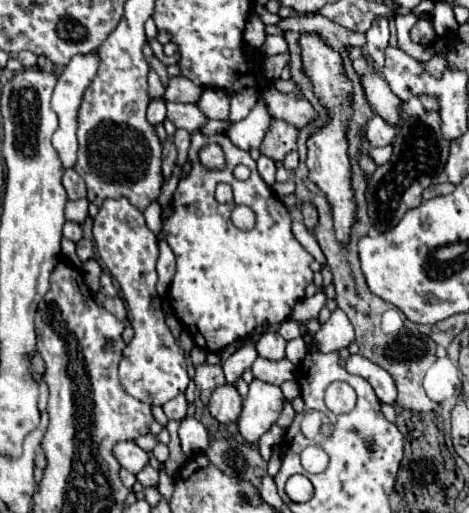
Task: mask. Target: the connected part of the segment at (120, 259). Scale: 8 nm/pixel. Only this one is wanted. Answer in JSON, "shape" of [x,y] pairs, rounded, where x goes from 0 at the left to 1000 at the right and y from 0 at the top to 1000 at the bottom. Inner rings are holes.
{"shape":[[[267,384],[224,388],[198,427],[198,466],[215,513],[232,524],[237,540],[254,552],[271,598],[279,606],[279,634],[288,641],[284,665],[267,676],[254,712],[254,743],[284,770],[318,789],[352,789],[403,750],[394,696],[369,661],[343,602],[343,579],[330,567],[335,552],[335,462],[309,439],[305,415],[284,404]]]}

